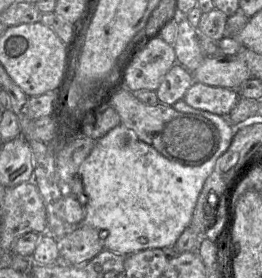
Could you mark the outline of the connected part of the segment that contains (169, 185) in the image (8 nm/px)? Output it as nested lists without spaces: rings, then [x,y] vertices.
[[[120,124],[96,141],[91,153],[79,166],[78,176],[87,197],[85,217],[81,223],[70,227],[91,227],[98,230],[104,249],[120,255],[174,247],[183,231],[190,226],[203,185],[213,172],[215,164],[215,159],[199,165],[173,162],[138,139],[134,131]]]

